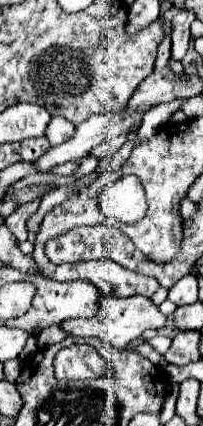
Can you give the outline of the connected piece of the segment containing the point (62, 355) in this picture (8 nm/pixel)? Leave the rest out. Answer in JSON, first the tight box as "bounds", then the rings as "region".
{"bounds":[54,345,106,381],"region":[[[72,345],[58,353],[54,369],[60,381],[78,381],[104,373],[106,361],[102,361],[102,357],[98,357],[96,349],[90,345]]]}

